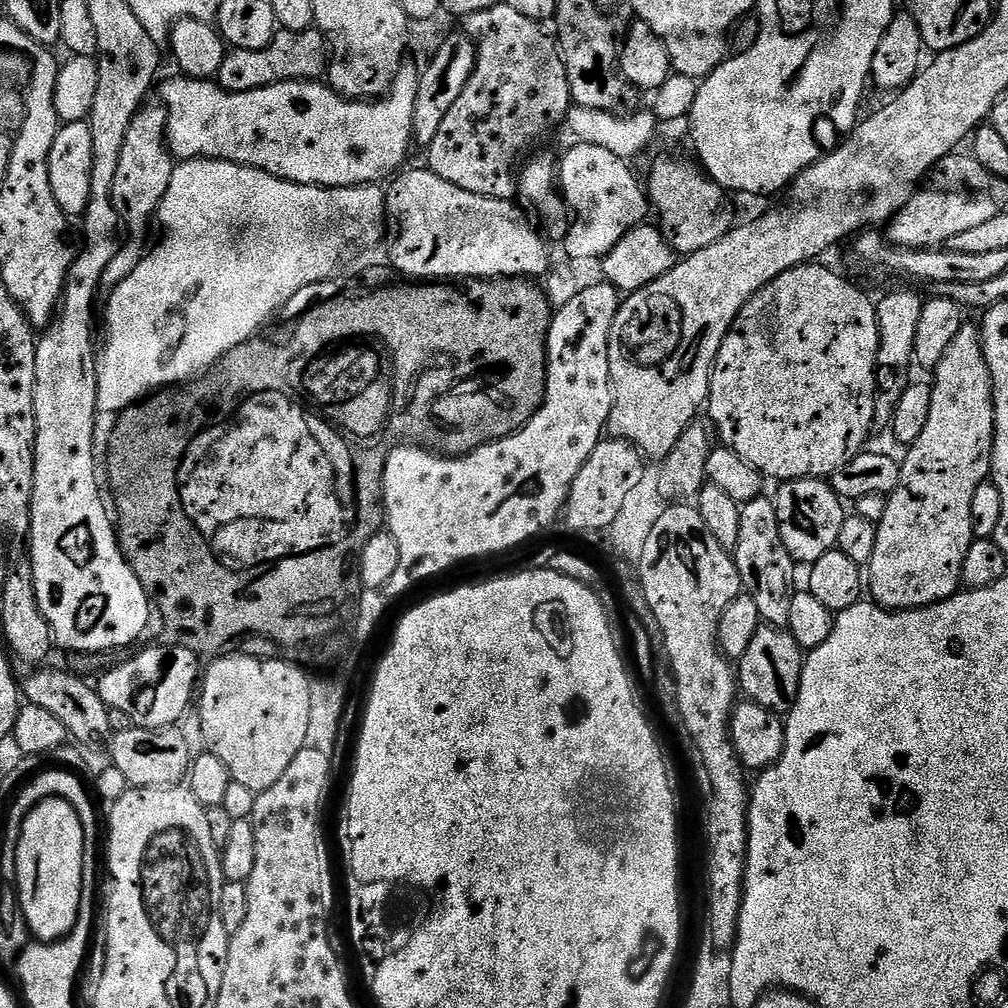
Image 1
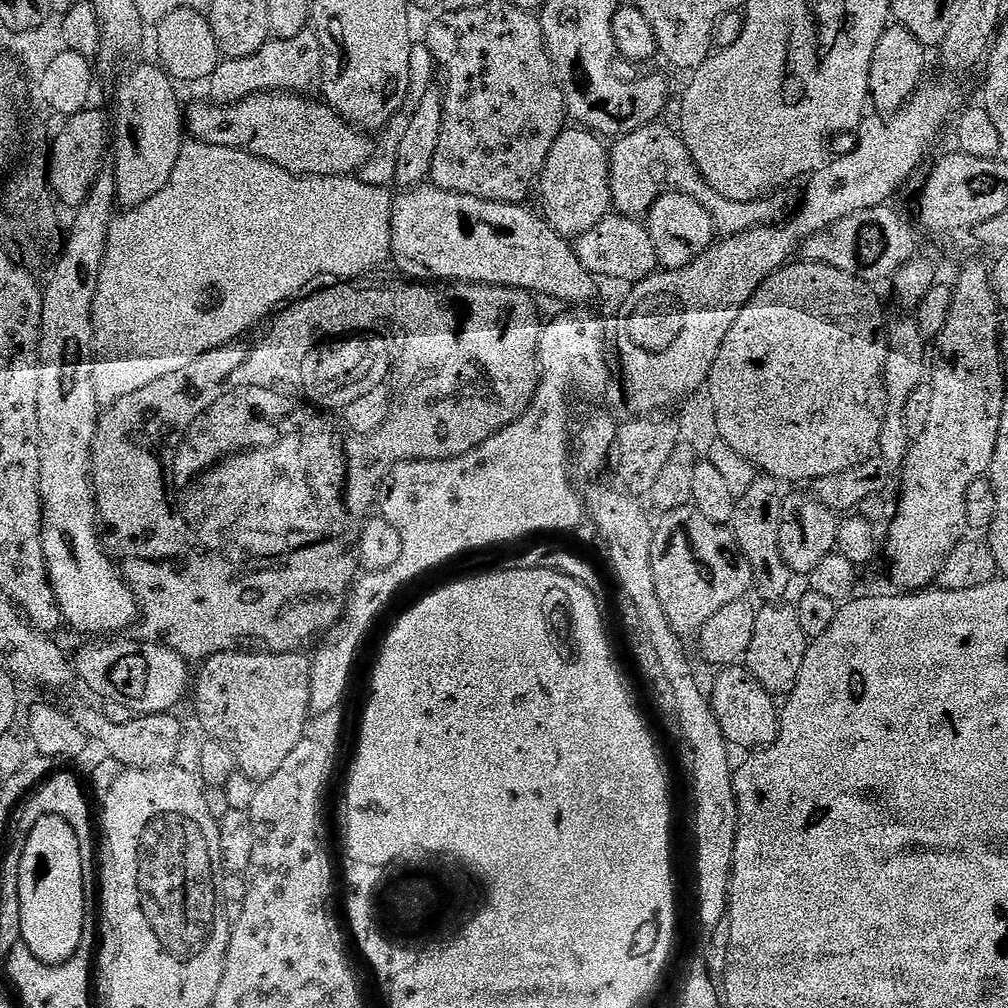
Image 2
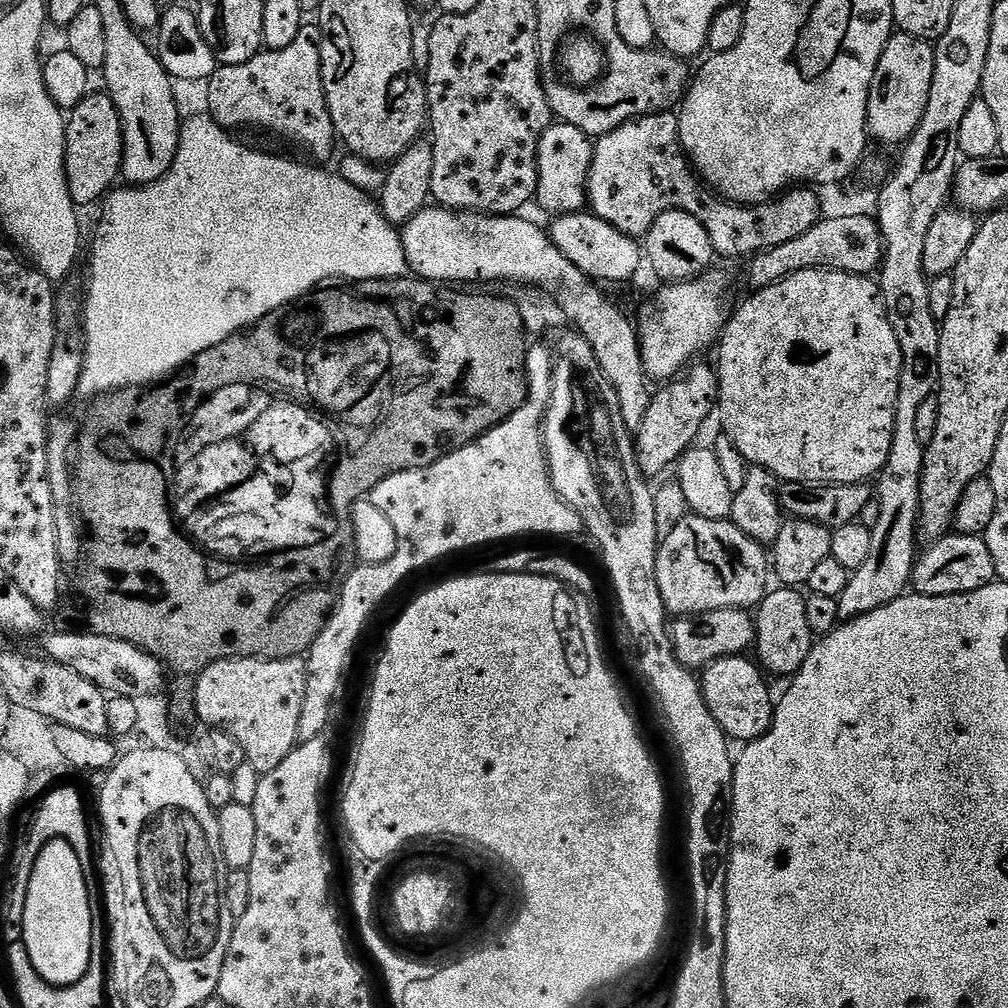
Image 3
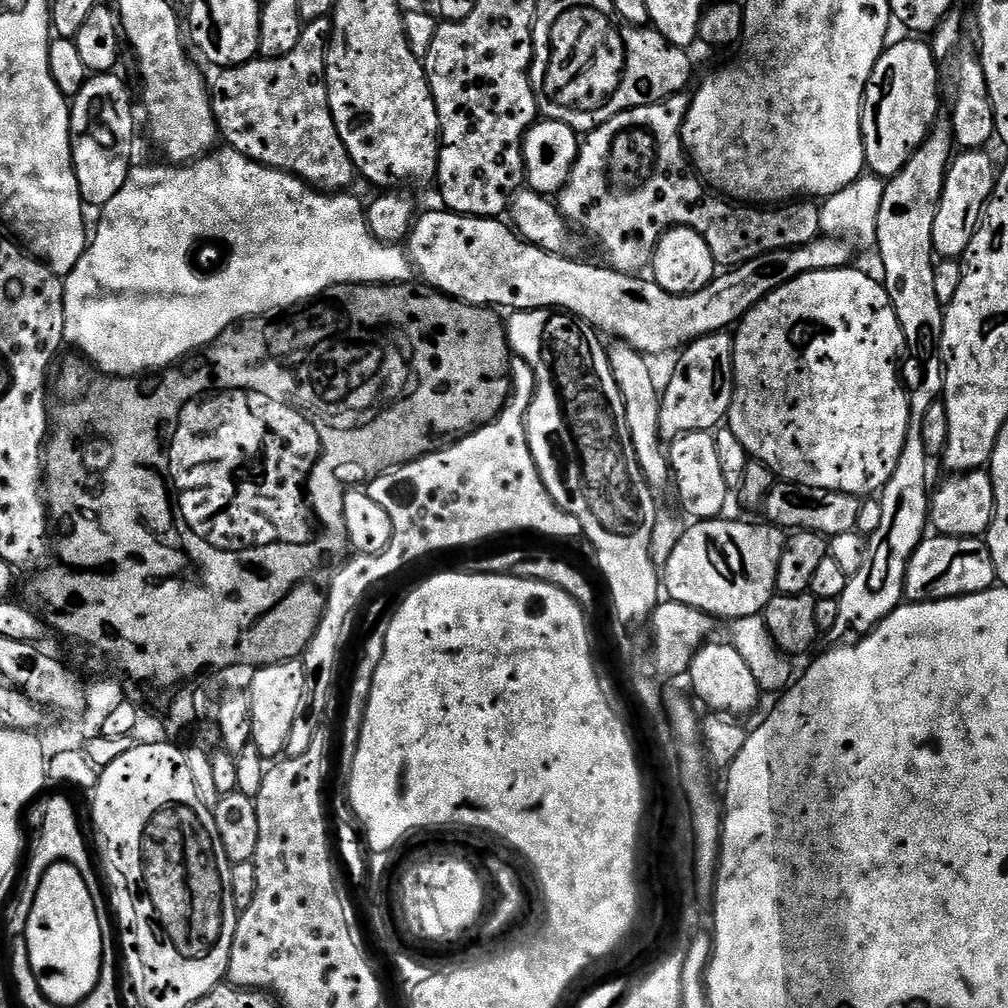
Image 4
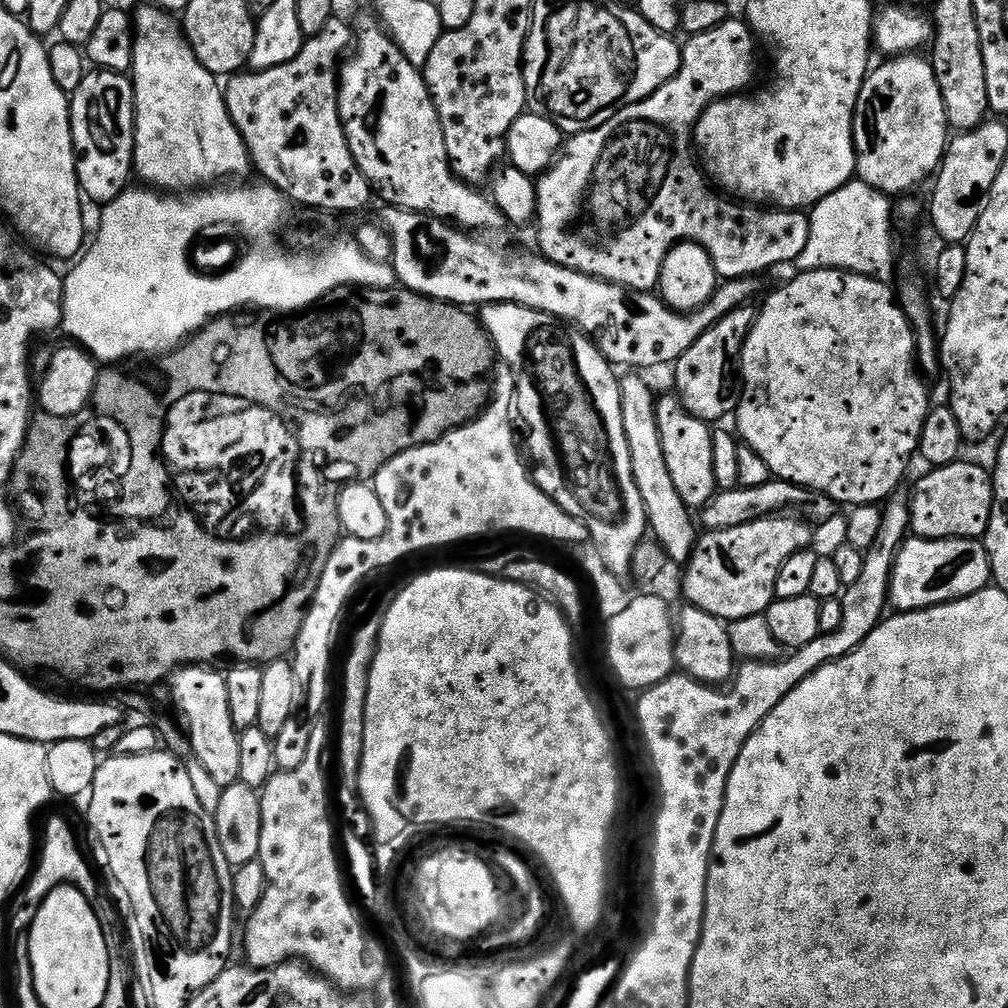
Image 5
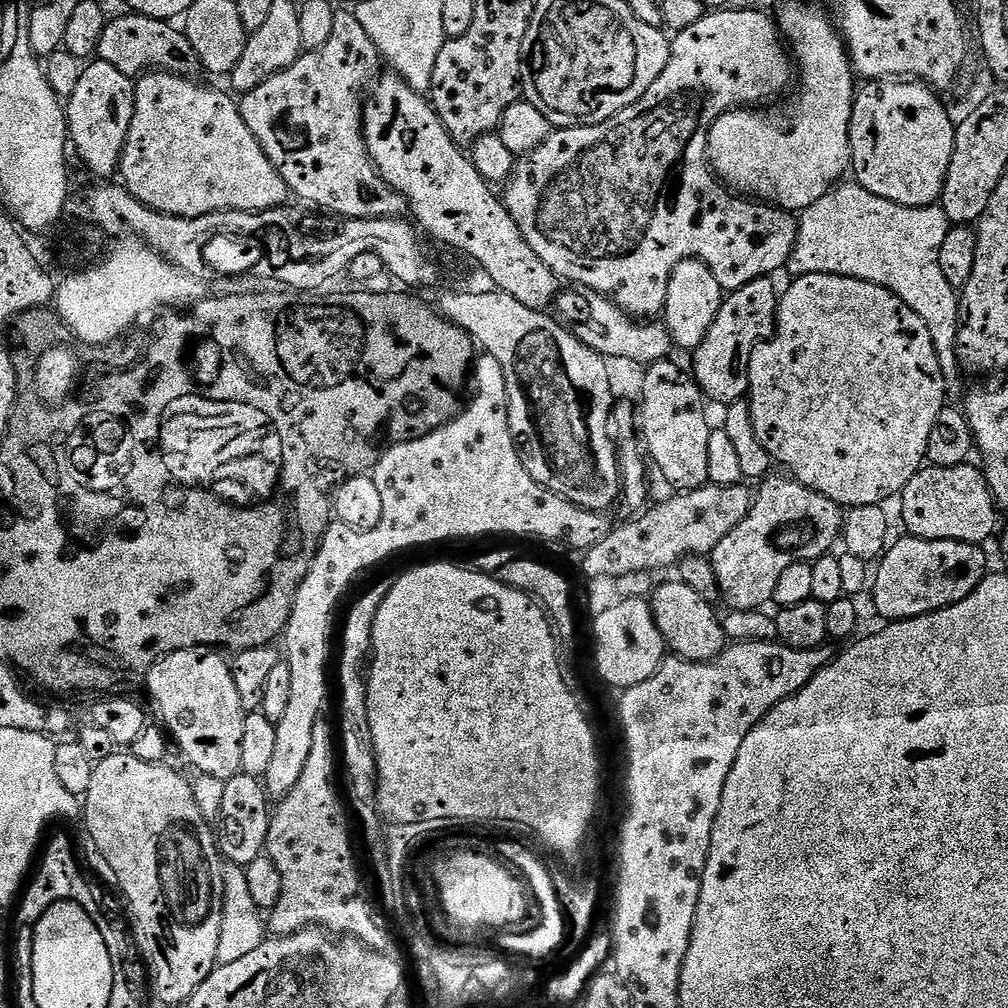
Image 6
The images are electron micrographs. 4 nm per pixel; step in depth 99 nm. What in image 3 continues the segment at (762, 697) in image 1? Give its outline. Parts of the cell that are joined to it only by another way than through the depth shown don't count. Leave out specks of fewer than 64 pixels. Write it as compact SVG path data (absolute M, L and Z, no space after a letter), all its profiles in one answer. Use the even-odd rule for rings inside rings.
M776 586L765 595L754 612L756 639L755 659L765 673L791 678L804 665L810 654L814 637L810 622L806 622L806 596L792 586Z

